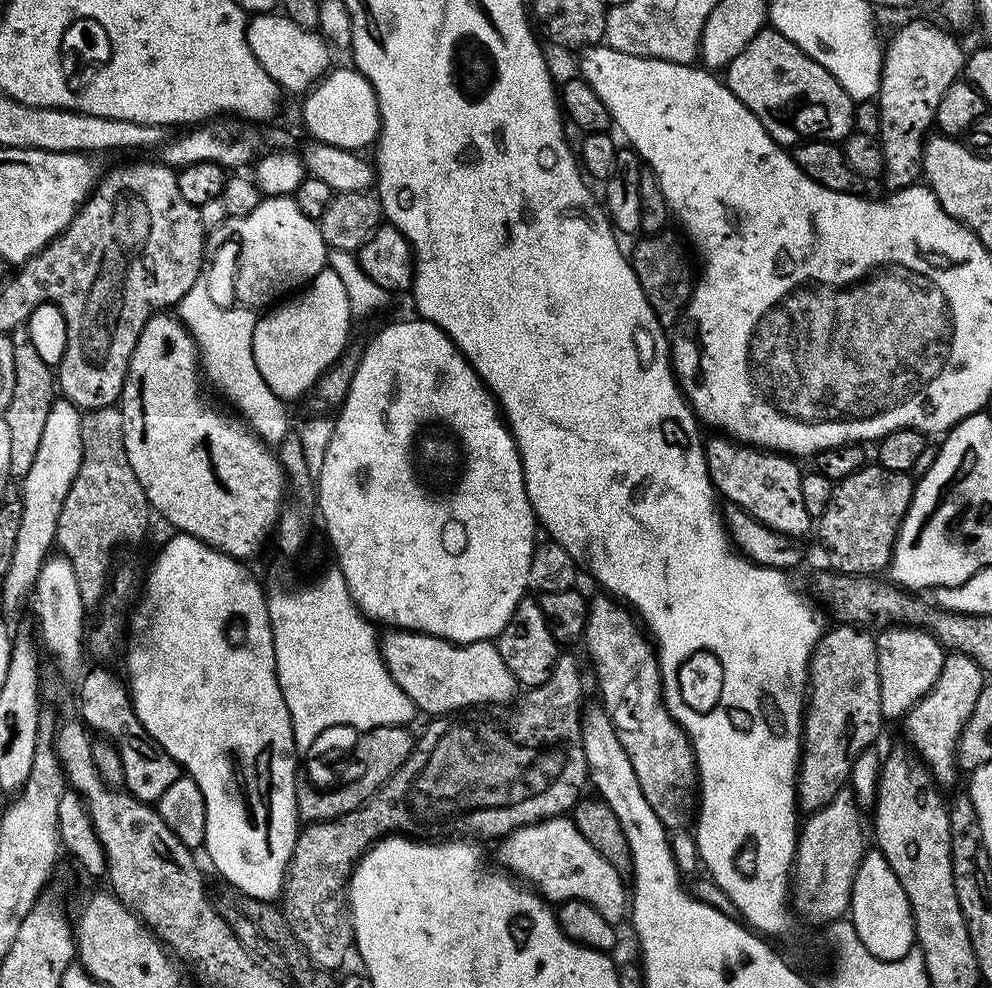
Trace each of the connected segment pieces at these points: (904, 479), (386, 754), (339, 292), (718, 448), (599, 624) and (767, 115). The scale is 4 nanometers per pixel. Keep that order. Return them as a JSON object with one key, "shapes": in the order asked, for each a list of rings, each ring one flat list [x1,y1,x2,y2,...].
{"shapes":[[[863,466,832,489,830,506,818,517,820,540,837,573,846,576,880,574,892,562,898,530,912,501,914,480,909,473,891,472,879,466]],[[387,724,381,728,371,728,369,732,359,733,356,745,341,760,308,760,296,770,296,809,301,821,313,822,336,819,340,815,354,811,375,794,380,787,406,762,414,747,414,736,407,727]],[[324,267,312,283,297,291,292,299,284,302,289,304,281,303,265,311,265,316,261,315,257,319,254,330,254,362,258,362,258,370,262,370,262,378,266,378,266,386,270,386,270,390,274,390,274,394,285,402,298,399,303,392,304,395,311,393,320,375,345,355,347,348,344,347,348,344,348,335,351,334,354,323,350,298,346,298,346,286,342,286,338,274,334,274,330,267]],[[723,434,713,437,704,450,708,477,717,493,728,499,729,505,746,510,780,535,799,538,811,528,813,531,814,517,806,510,806,502,802,502,802,469,791,455,741,444]],[[607,594,599,595,588,600,588,617,582,644,588,647,588,656,596,667,596,680,600,683,600,696,604,699,602,707,612,719,612,725,618,734,618,742,622,742,622,750,626,750,626,758,630,758,630,766,634,766,638,786,642,786,642,794,646,794,650,810,658,814,665,828,675,830,682,827,688,819,688,823,693,819,694,809,698,804,696,756,692,752,688,736,672,719,668,707,664,704,658,653,653,641,646,635,641,621,621,601]],[[765,26,761,32,754,34,750,42,746,42,746,50,742,50,728,63,726,69,726,83,728,89,762,122,762,126,781,146,800,144,804,140,829,140,841,143,845,137,851,135,855,129,854,108,856,102,850,98,839,86,834,86,830,70,814,58,810,58,790,38,771,26]]]}

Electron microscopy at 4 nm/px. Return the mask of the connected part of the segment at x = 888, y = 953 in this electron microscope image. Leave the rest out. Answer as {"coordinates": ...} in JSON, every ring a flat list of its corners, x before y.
{"coordinates":[[879,850,865,851,860,857,860,865,856,868,852,887,850,919,858,938,875,958,900,959,915,945,914,918,910,902,906,898,906,890,902,890,898,874,890,870,890,862,886,862,886,858]]}

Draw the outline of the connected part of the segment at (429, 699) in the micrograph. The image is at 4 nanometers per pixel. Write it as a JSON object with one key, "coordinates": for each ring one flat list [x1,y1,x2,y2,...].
{"coordinates":[[388,630,385,633,380,640,380,653,386,670,390,670,390,678,398,682,421,713,429,712,429,717,447,716,477,706,508,706,517,699,514,674,502,662,502,654,492,640,453,644,425,632]]}

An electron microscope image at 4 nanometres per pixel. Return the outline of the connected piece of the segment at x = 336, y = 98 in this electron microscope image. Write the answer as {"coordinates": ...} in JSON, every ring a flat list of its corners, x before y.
{"coordinates":[[355,67,331,69,304,97,302,118,317,143,352,151,371,147,380,132,380,111,373,87]]}

